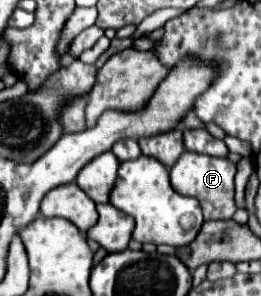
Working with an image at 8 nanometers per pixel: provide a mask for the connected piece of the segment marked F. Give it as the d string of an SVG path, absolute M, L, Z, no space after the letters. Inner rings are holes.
M188 153L180 155L180 159L172 165L170 169L170 183L180 195L188 195L200 201L204 219L230 219L236 211L234 205L234 175L236 175L236 165L230 159L216 159L210 155L200 155L200 153Z

